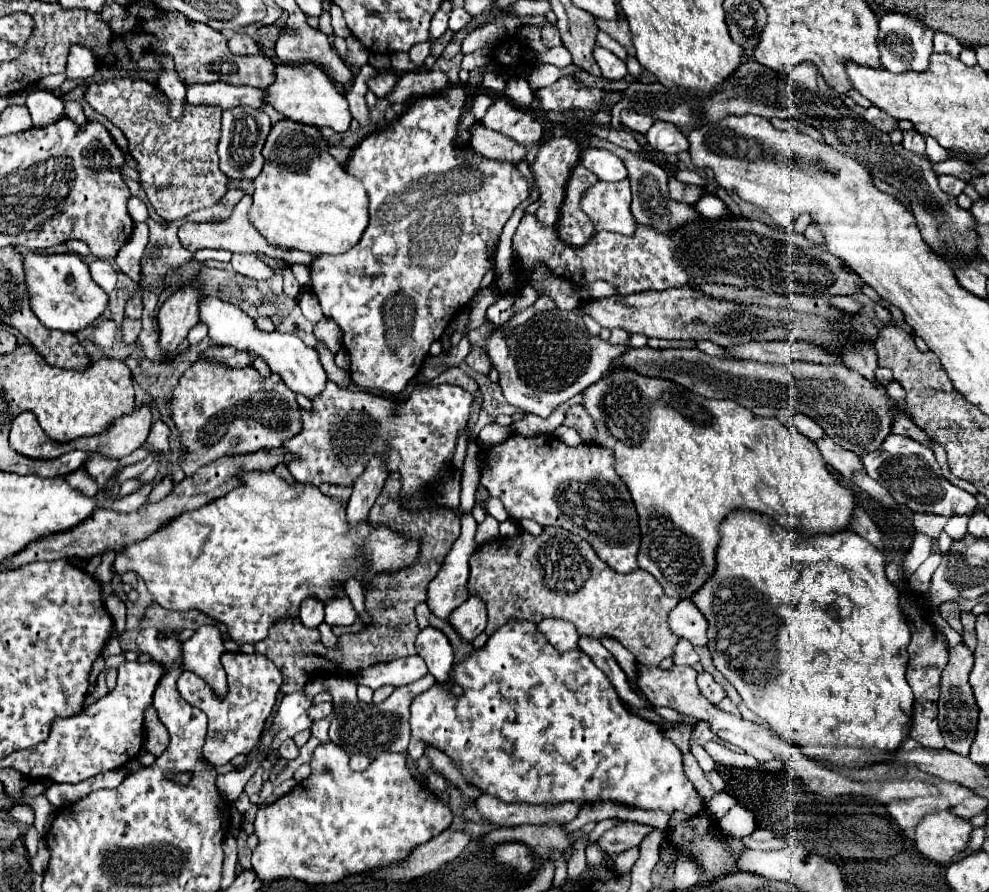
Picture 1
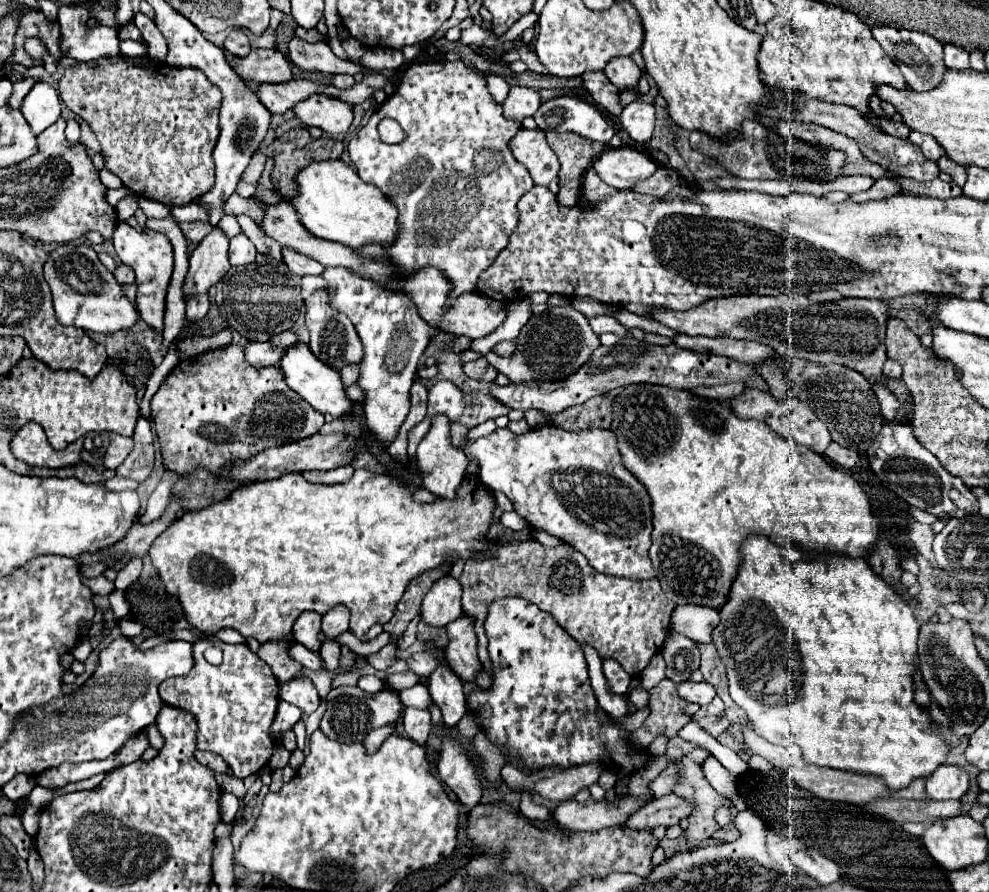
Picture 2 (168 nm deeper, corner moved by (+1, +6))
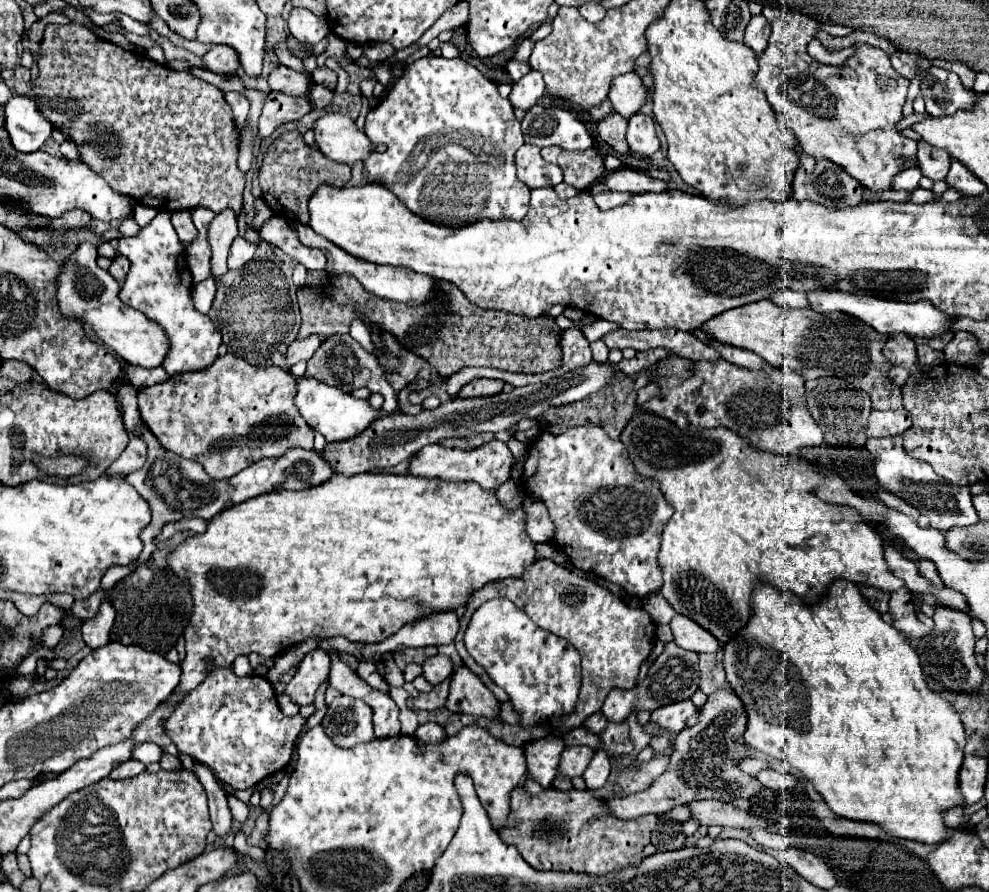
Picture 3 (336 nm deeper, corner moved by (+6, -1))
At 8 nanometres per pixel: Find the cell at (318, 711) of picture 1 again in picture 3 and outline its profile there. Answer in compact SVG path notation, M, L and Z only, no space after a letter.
M311 650L301 664L297 666L295 676L289 680L287 684L287 694L299 704L311 704L313 696L319 688L319 684L323 684L329 676L329 656L323 650Z

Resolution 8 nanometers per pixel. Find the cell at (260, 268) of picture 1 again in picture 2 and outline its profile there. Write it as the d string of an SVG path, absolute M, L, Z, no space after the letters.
M240 233L230 241L230 251L228 253L230 253L230 265L244 267L244 265L254 263L256 247L244 233Z

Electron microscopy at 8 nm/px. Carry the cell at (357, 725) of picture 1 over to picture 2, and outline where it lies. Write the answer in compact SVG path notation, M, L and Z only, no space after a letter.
M338 687L338 689L332 689L328 693L326 701L328 701L328 709L322 717L320 731L326 737L342 741L342 743L362 743L364 737L372 729L386 727L386 725L396 727L398 719L402 717L402 711L404 711L404 705L400 701L398 691L392 691L392 689L382 689L374 695L368 695L368 693L360 691L358 687Z

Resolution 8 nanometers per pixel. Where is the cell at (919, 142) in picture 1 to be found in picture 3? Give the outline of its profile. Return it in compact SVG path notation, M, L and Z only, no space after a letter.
M925 140L919 142L917 166L921 168L923 176L927 176L933 182L945 180L945 176L949 172L949 164L951 164L951 156L949 156L949 152L945 152L945 148L933 148Z

